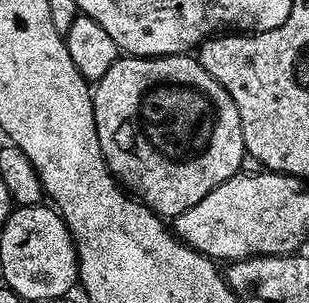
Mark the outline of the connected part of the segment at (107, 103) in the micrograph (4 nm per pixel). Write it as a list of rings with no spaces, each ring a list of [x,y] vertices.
[[[189,54],[162,58],[121,56],[92,91],[95,128],[105,163],[118,183],[154,214],[172,220],[187,212],[191,204],[199,204],[211,188],[239,173],[246,154],[239,108],[235,108],[235,100],[231,100],[227,88],[198,64],[196,57]]]

